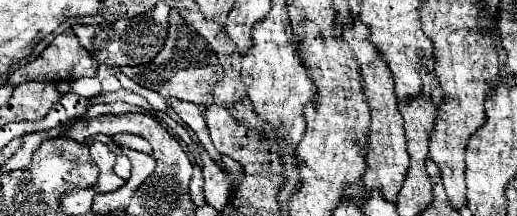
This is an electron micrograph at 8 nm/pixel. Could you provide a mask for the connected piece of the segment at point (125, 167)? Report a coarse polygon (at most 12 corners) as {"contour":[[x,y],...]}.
{"contour":[[97,135],[117,155],[115,173],[123,179],[131,175],[131,163],[111,137]]}

